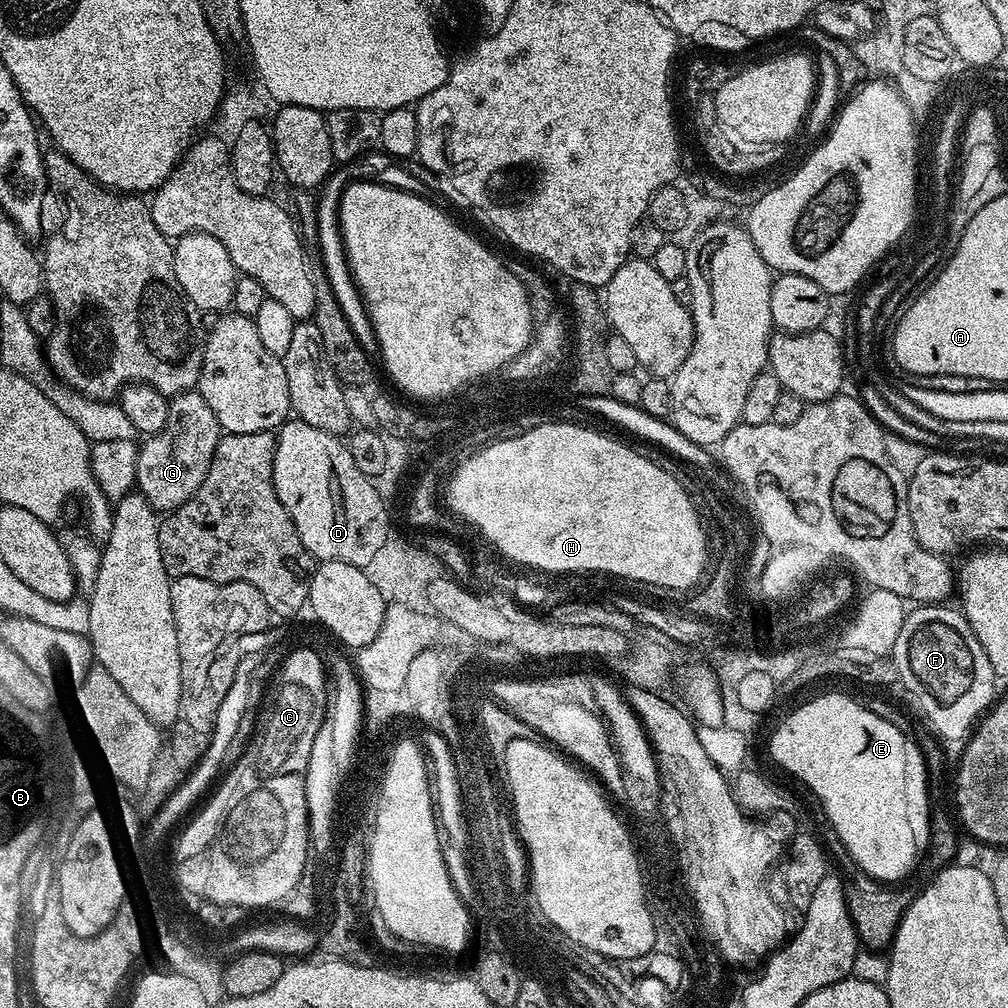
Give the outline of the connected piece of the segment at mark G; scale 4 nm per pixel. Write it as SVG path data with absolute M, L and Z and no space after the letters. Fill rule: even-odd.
M199 391L182 392L178 396L171 397L168 401L169 420L165 428L156 435L149 435L139 445L137 454L137 472L135 487L141 496L148 499L151 508L155 508L157 513L167 514L175 510L178 506L190 499L202 486L206 474L210 470L210 462L214 458L214 450L218 446L222 435L222 429L218 418L214 418L214 410L206 406L206 402L200 396Z

